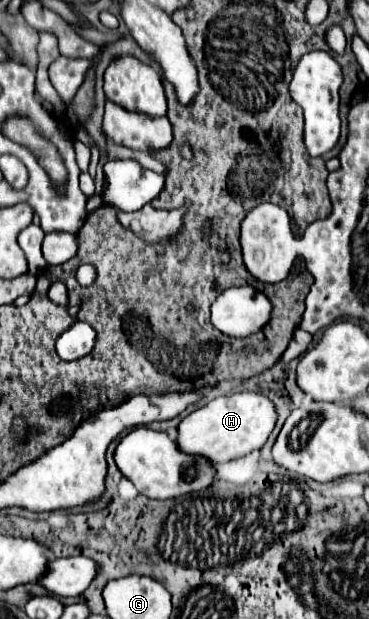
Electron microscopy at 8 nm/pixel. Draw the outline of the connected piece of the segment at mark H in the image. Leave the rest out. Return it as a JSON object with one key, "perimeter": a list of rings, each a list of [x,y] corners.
{"perimeter":[[[240,392],[232,396],[220,396],[202,408],[190,412],[178,426],[176,444],[190,456],[206,456],[212,466],[260,450],[268,440],[276,424],[274,404],[256,392]]]}

